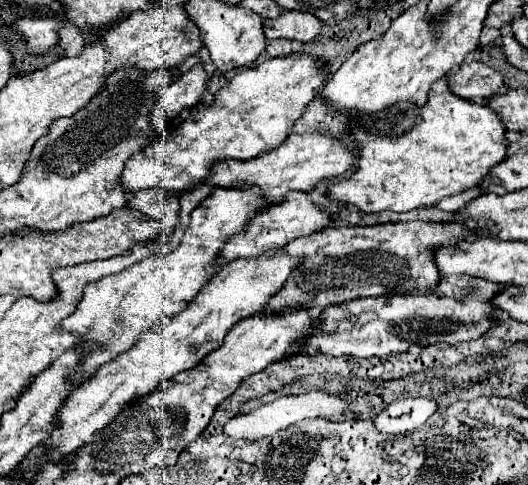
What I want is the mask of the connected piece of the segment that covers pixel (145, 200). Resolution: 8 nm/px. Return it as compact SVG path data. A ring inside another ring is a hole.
M144 189L134 193L130 201L132 209L140 211L146 217L152 217L168 227L178 225L178 197L174 193L168 195L166 189Z

